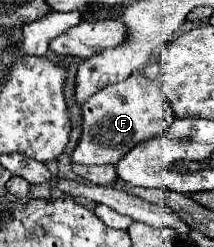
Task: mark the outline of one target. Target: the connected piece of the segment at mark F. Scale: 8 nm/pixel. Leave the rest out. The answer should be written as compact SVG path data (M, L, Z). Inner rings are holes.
M141 72L131 74L119 84L105 86L93 94L83 106L83 136L73 152L75 164L103 166L117 164L133 146L163 136L173 124L173 112L167 100L161 100L161 90Z

